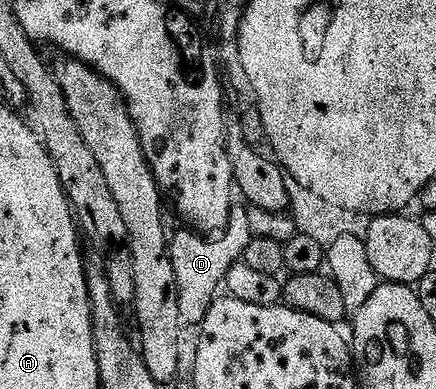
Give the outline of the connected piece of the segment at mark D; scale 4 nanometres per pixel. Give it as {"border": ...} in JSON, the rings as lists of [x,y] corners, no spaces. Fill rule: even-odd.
{"border":[[[234,214],[217,238],[207,238],[193,230],[181,231],[169,237],[172,270],[176,270],[176,290],[180,290],[180,318],[183,325],[201,326],[204,318],[208,318],[208,310],[212,310],[212,302],[218,299],[220,289],[225,285],[228,270],[246,255],[252,238],[250,227],[244,214]]]}

